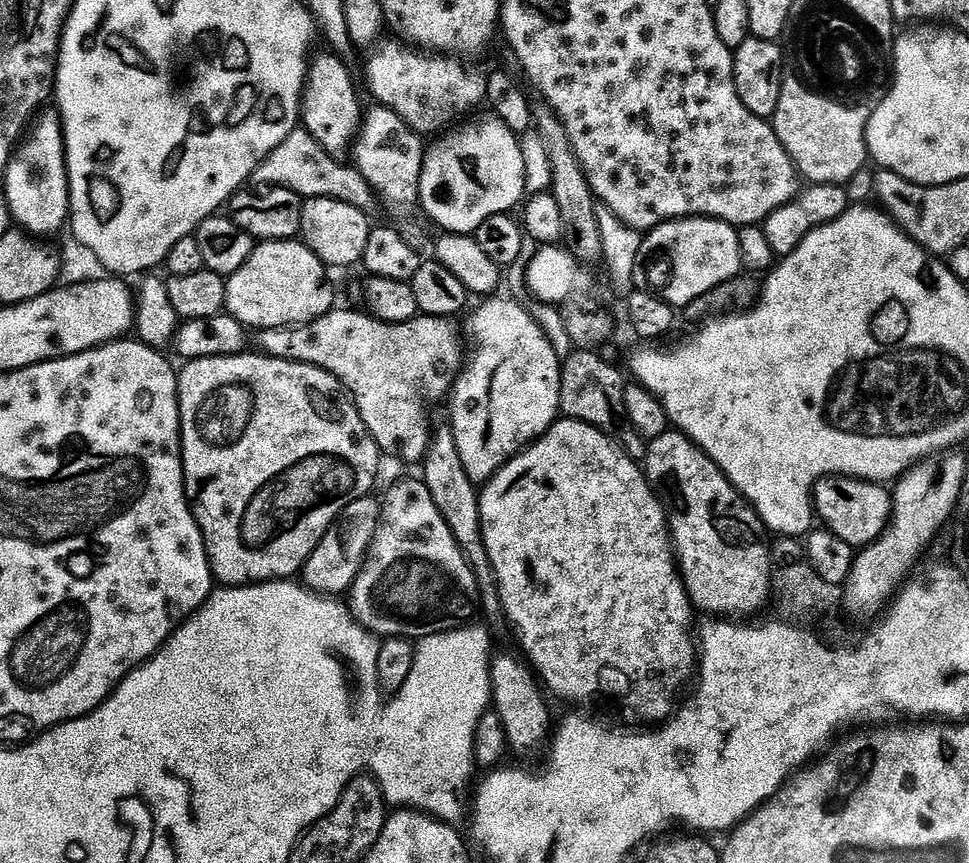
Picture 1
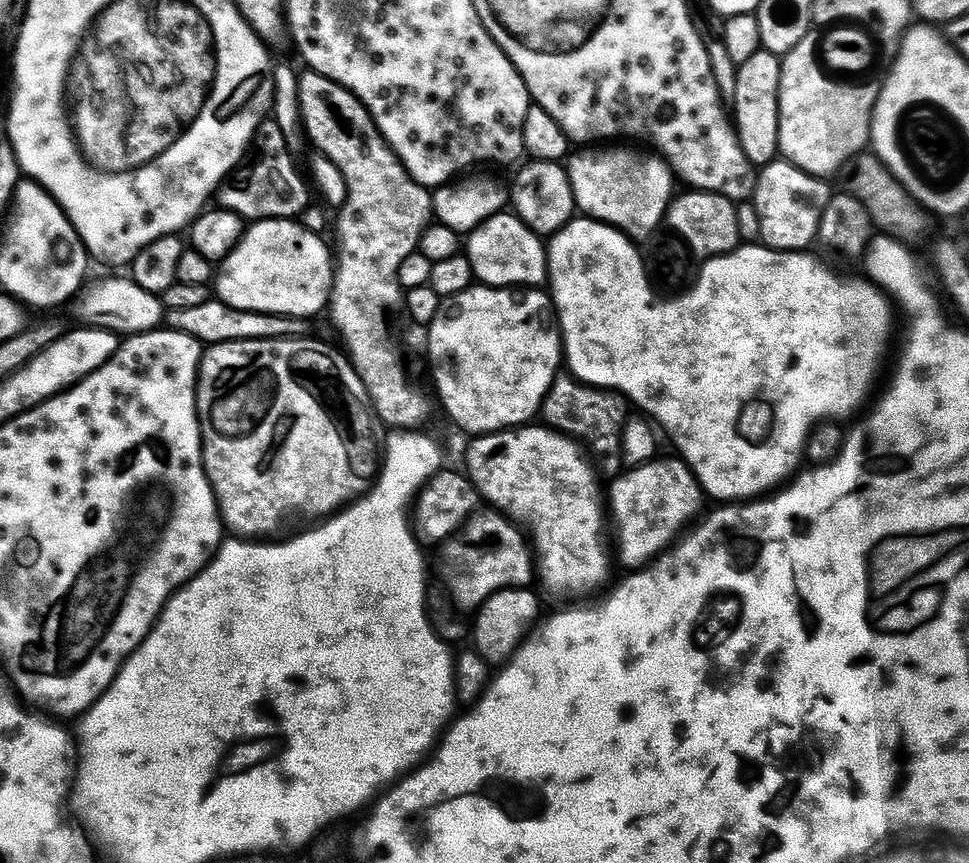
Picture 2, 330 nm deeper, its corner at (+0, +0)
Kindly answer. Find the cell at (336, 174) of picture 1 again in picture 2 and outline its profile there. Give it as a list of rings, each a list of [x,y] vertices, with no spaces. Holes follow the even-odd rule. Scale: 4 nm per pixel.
[[[269,118],[265,120],[264,123],[261,124],[259,130],[256,131],[256,139],[254,141],[254,152],[256,148],[256,161],[251,164],[251,159],[245,158],[241,160],[240,165],[237,166],[227,178],[225,178],[223,184],[220,185],[220,191],[218,193],[218,201],[220,200],[219,207],[225,212],[233,212],[234,214],[244,217],[245,221],[248,222],[255,222],[257,220],[290,220],[299,217],[301,213],[304,213],[304,211],[310,207],[310,200],[308,200],[309,185],[306,183],[306,180],[306,185],[304,185],[304,180],[300,177],[300,172],[296,169],[295,162],[292,161],[292,152],[288,149],[288,144],[290,144],[290,137],[286,135],[286,133],[284,133],[279,126],[277,126],[275,119]]]

